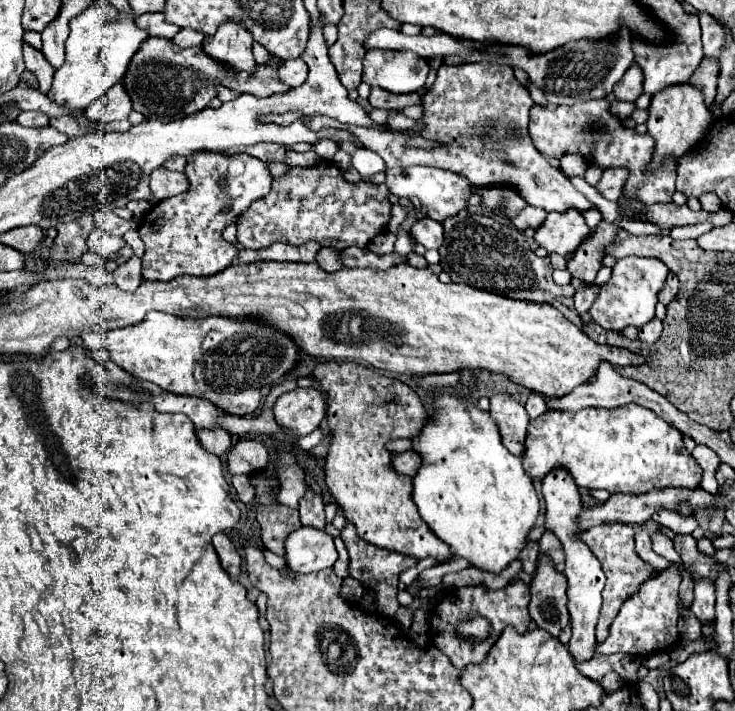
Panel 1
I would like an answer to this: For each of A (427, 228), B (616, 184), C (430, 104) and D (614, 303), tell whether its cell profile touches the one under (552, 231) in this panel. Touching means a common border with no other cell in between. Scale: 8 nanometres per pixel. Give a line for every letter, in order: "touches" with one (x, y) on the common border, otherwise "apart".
A: apart
B: apart
C: touches (566, 210)
D: apart

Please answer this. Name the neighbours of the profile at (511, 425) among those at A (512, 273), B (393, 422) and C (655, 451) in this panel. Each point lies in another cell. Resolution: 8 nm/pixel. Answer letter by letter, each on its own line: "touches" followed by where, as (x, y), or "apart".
A: apart
B: apart
C: touches (526, 438)

